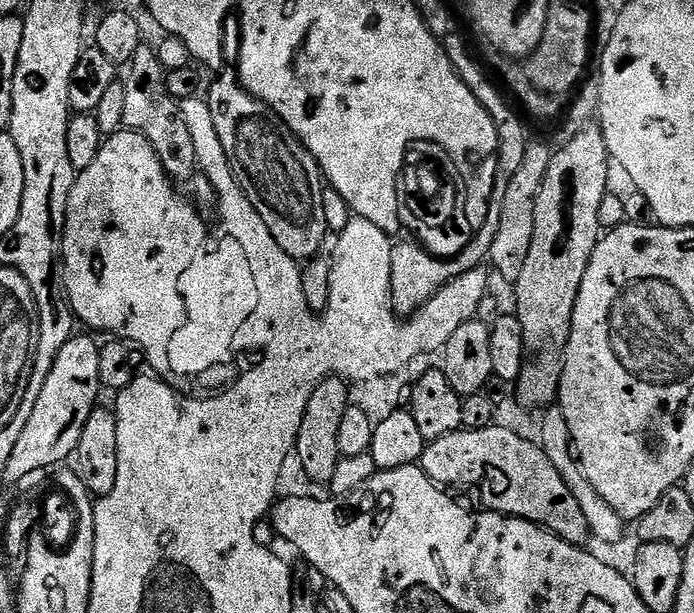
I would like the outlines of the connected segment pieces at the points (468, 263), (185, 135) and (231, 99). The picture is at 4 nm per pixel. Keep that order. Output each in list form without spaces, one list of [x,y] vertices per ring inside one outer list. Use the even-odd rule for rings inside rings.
[[[493,202],[488,206],[486,222],[482,222],[482,230],[478,230],[475,238],[458,254],[433,256],[427,248],[416,242],[411,242],[412,244],[393,243],[390,254],[390,290],[392,308],[396,315],[401,318],[412,316],[427,300],[432,299],[444,284],[472,269],[479,269],[489,259],[494,234],[498,234],[499,225],[500,204]],[[483,260],[484,263],[482,263]]]
[[[148,42],[141,43],[132,63],[127,65],[126,72],[128,77],[123,77],[122,80],[126,90],[126,103],[122,110],[123,127],[142,134],[150,142],[150,146],[154,146],[173,185],[190,183],[192,175],[197,175],[198,172],[193,139],[190,138],[189,127],[186,126],[183,114],[180,112],[180,104],[167,92],[164,80],[166,70],[158,58],[156,48],[148,45]]]
[[[235,75],[213,79],[206,91],[206,99],[210,106],[210,118],[214,118],[214,130],[218,130],[218,142],[222,142],[222,150],[228,159],[228,165],[234,170],[240,189],[250,198],[250,206],[258,210],[262,222],[266,222],[266,230],[274,234],[274,242],[282,246],[286,254],[290,254],[297,262],[307,262],[317,255],[316,252],[330,236],[326,226],[326,214],[322,214],[322,194],[326,187],[322,179],[320,167],[316,159],[304,149],[304,144],[283,124],[274,113],[258,98],[254,98]]]

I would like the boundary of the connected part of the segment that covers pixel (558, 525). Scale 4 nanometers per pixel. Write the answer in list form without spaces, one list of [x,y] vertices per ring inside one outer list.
[[[474,428],[451,432],[442,438],[431,441],[418,461],[419,467],[436,484],[465,484],[468,488],[480,491],[480,500],[485,509],[500,512],[503,516],[517,516],[519,520],[528,520],[532,524],[539,524],[547,528],[556,536],[562,537],[567,544],[583,545],[584,539],[589,539],[590,533],[586,514],[582,514],[582,506],[578,506],[578,498],[570,494],[570,486],[562,482],[562,474],[554,470],[554,462],[546,458],[539,444],[532,444],[526,438],[514,434],[514,430],[505,428]]]

